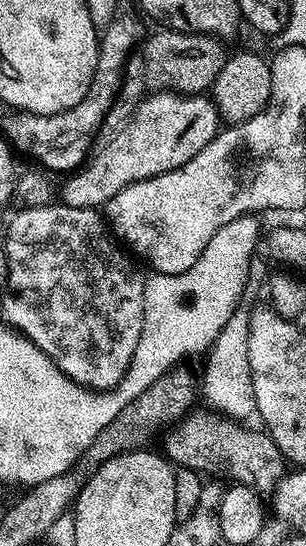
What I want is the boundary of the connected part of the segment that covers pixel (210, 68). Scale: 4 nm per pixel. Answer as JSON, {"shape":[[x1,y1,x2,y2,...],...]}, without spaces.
{"shape":[[181,30,158,31,162,32,151,31,140,48,147,85,154,90,177,94,202,94,213,89,216,74,220,74,226,61,227,49,222,49,213,36]]}

